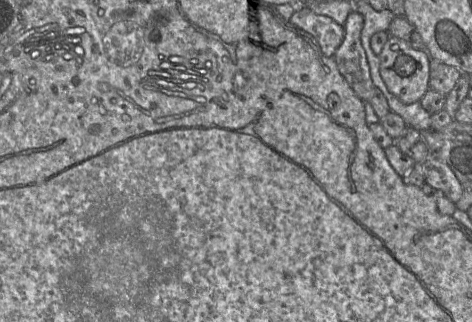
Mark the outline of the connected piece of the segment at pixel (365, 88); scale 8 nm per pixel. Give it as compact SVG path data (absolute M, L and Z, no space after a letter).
M352 11L343 25L344 39L333 55L340 74L354 93L363 101L370 102L374 84L365 50L361 43L363 16Z

